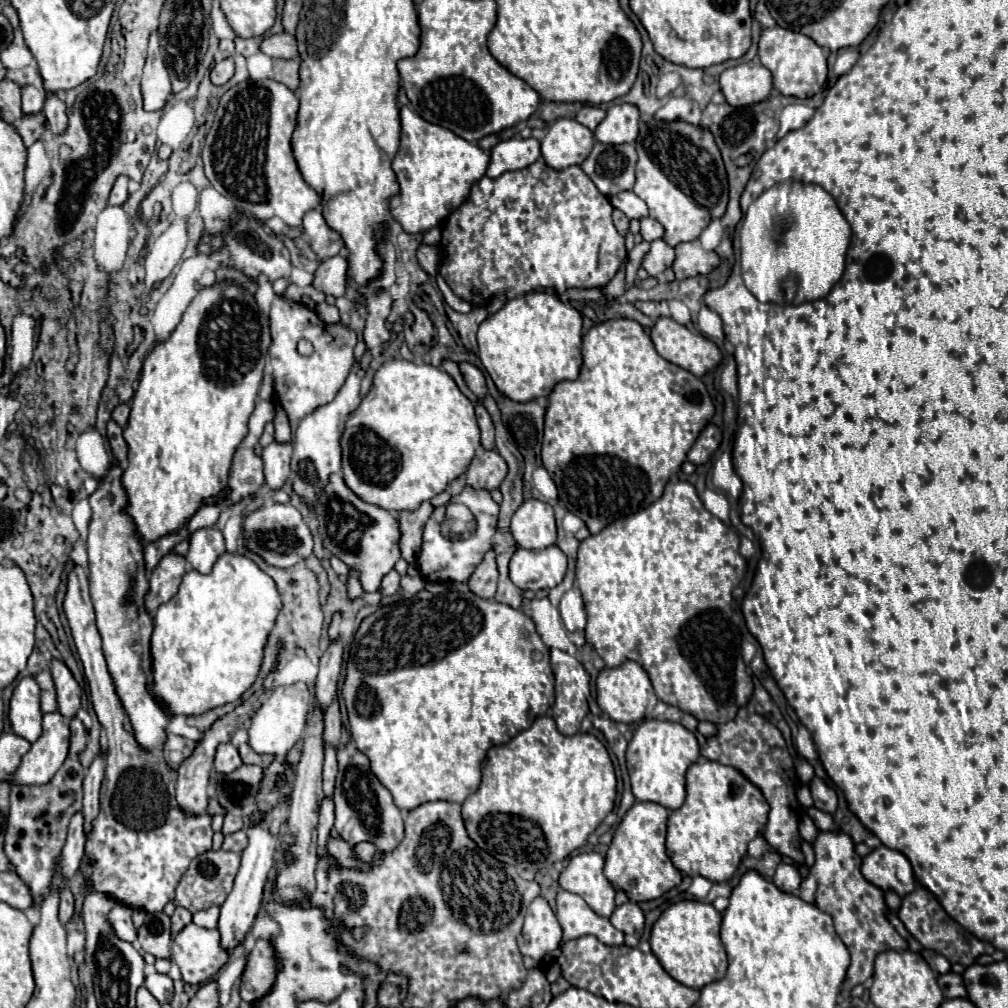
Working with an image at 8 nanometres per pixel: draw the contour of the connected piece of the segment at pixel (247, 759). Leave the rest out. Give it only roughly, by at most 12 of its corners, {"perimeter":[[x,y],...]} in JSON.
{"perimeter":[[242,744],[240,756],[244,764],[262,764],[262,756],[248,744]]}

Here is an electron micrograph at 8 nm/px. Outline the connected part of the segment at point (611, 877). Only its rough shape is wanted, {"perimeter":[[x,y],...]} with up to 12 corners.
{"perimeter":[[634,802],[604,876],[630,902],[682,882],[664,846],[670,810]]}

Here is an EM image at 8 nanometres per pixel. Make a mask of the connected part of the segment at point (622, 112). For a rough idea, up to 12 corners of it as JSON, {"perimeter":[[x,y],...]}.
{"perimeter":[[614,104],[594,130],[604,144],[634,142],[640,112]]}

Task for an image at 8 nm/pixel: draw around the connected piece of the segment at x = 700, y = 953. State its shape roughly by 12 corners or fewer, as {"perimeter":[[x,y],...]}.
{"perimeter":[[700,900],[668,906],[652,954],[680,984],[726,974],[720,912]]}

